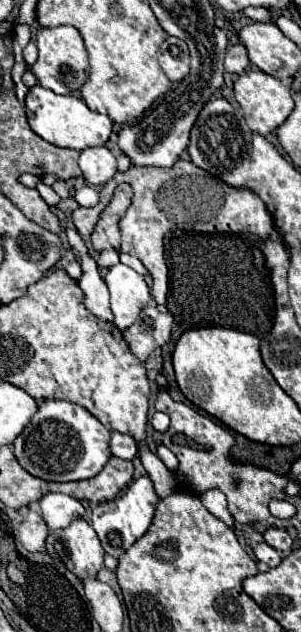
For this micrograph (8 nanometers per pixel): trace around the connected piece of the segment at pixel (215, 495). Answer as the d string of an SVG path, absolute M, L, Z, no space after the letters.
M207 490L207 492L203 492L199 498L201 498L201 502L203 502L203 505L211 514L212 507L218 507L214 515L219 520L223 520L229 528L235 530L235 520L233 520L233 516L227 512L227 498L225 498L225 494L223 494L221 490Z

